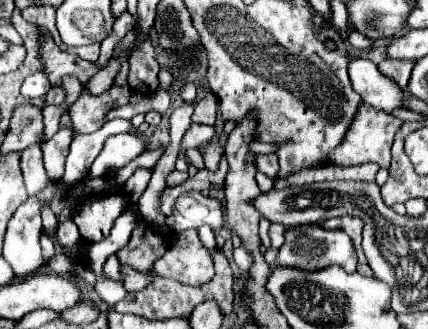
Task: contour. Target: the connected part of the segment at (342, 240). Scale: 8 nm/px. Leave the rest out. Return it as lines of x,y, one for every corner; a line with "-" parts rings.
303,224
303,226
295,226
295,228
285,230
285,242
279,248
277,264
287,266
287,268
307,270
307,272
315,272
315,270
337,264
345,272
355,272
357,254
355,254
351,238
343,230
327,230
319,224

